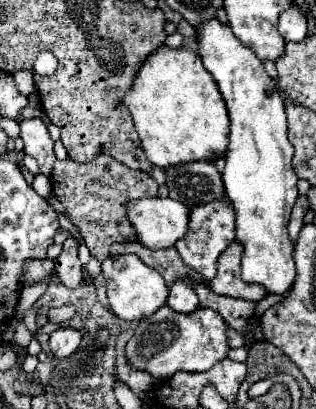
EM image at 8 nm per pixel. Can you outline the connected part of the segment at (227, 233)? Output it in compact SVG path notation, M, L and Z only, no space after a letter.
M213 200L205 206L191 208L189 232L183 240L179 240L175 244L175 248L189 268L193 268L205 280L213 280L213 276L217 274L217 270L215 270L217 258L233 240L235 240L235 212L233 212L231 204L225 204L225 200Z

